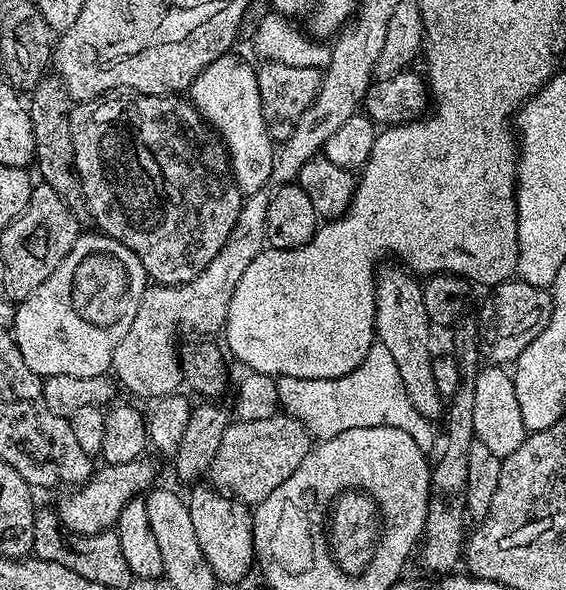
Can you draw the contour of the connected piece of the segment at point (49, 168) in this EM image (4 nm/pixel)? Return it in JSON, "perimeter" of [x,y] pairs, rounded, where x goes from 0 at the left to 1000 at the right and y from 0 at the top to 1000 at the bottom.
{"perimeter":[[[81,129],[55,154],[53,166],[57,169],[49,173],[49,188],[57,227],[62,231],[64,278],[76,295],[72,307],[106,329],[106,336],[125,351],[131,364],[138,369],[150,368],[154,349],[148,346],[141,305],[133,295],[129,278],[127,190],[122,163],[101,131]]]}

